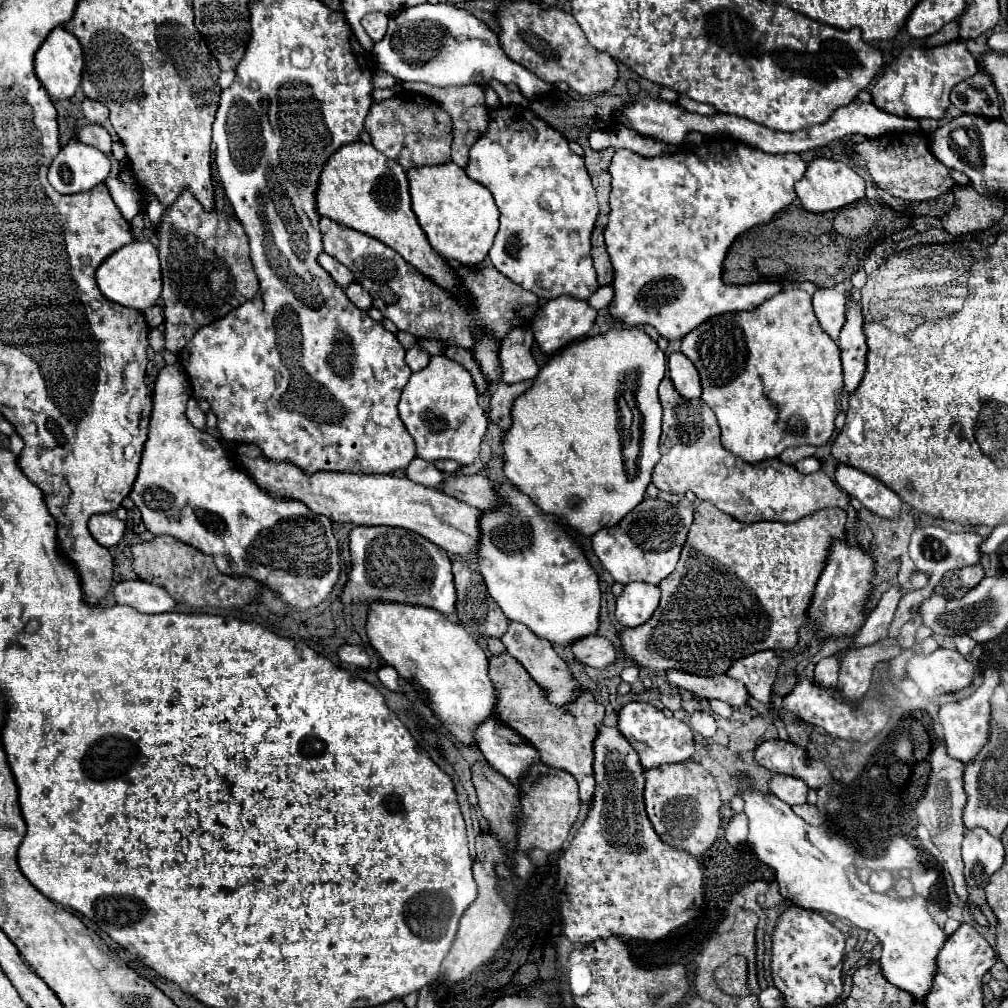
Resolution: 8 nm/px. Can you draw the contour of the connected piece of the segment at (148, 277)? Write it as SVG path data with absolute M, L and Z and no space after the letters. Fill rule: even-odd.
M131 242L111 256L103 260L97 268L97 284L103 296L111 302L117 302L125 308L135 308L139 312L157 304L161 296L161 268L159 268L159 252L151 242Z

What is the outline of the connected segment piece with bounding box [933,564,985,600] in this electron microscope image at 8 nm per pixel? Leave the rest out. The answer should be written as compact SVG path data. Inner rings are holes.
M975 564L975 566L965 566L961 570L953 570L953 572L947 572L943 576L943 580L937 582L937 586L933 588L933 592L941 594L943 598L963 598L971 588L975 588L981 580L983 580L985 572L981 568L981 564Z

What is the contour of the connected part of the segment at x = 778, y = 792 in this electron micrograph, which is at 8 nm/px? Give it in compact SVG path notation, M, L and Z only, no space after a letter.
M773 774L773 778L769 780L769 790L771 794L775 794L779 800L783 800L785 804L793 806L793 804L805 804L807 802L807 784L803 780L797 780L795 776L781 776L781 774Z

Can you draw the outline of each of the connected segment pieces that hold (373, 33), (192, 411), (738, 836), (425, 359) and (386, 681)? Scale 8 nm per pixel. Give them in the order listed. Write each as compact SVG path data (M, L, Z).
M369 14L369 16L365 16L365 18L361 18L361 24L363 24L363 28L365 28L365 32L371 36L371 40L373 42L379 42L383 36L385 36L385 32L387 32L387 16L385 14Z
M191 398L189 402L187 402L187 418L189 418L189 422L195 426L195 428L199 428L199 430L205 430L205 414L203 414L203 410L199 408L199 404L197 404L197 400L195 398Z
M739 812L731 818L731 822L725 830L725 838L731 846L743 844L747 840L747 816L745 816L745 812Z
M415 344L411 350L407 350L405 362L409 364L409 368L411 368L413 372L423 370L423 368L429 364L429 354L427 354L419 344Z
M381 666L379 672L377 672L377 676L379 676L379 680L383 682L383 686L387 686L389 690L395 690L395 692L401 692L401 690L403 690L403 688L401 688L401 682L399 682L399 674L397 674L395 668L391 668L391 666Z

